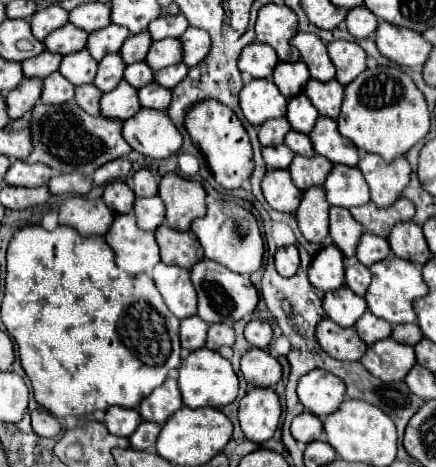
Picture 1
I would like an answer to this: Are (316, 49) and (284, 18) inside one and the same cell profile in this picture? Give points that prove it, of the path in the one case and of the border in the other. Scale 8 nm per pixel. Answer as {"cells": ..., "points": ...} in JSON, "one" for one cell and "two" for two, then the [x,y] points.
{"cells":"two","points":[[299,31],[290,40],[290,44],[292,44],[292,46],[295,46],[299,50],[301,61]]}

